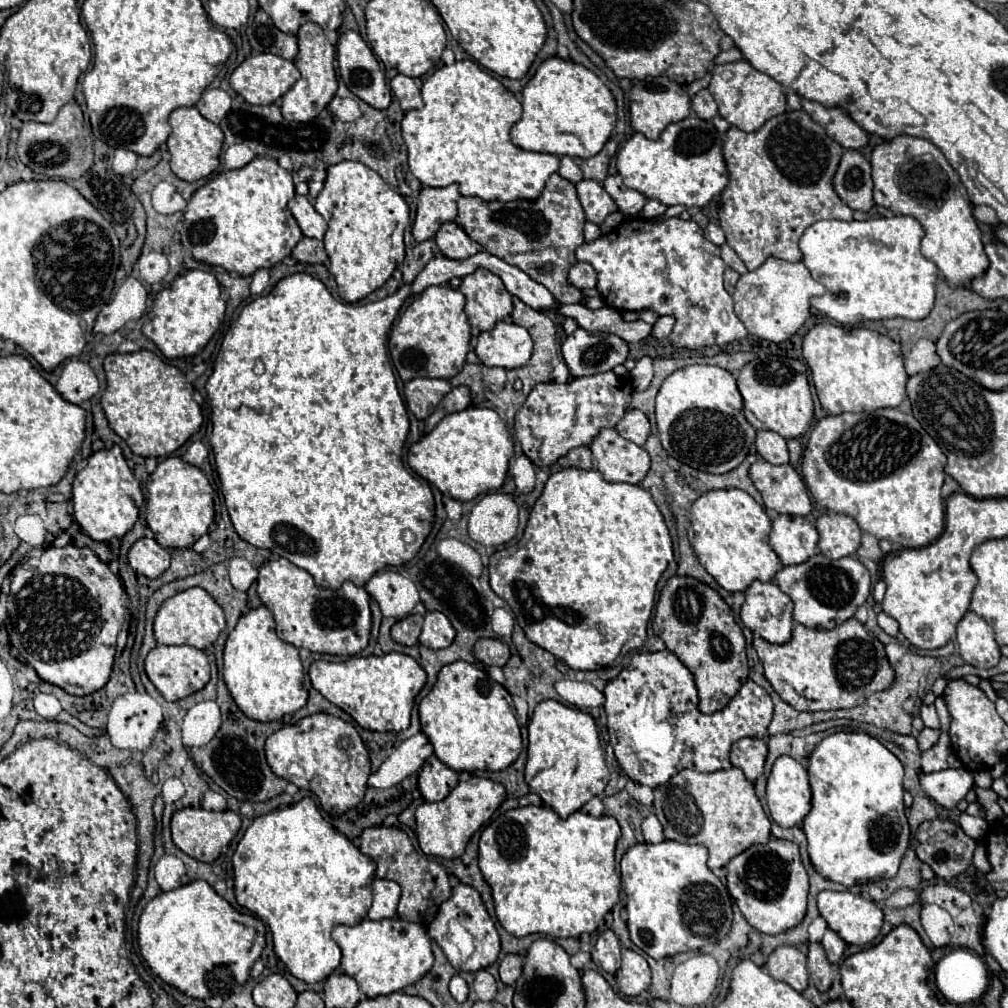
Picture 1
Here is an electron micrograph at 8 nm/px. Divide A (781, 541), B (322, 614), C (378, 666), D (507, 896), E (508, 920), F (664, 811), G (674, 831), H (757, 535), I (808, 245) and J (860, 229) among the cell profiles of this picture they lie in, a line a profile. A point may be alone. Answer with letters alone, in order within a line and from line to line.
A
B
C
D E
F G
H
I J

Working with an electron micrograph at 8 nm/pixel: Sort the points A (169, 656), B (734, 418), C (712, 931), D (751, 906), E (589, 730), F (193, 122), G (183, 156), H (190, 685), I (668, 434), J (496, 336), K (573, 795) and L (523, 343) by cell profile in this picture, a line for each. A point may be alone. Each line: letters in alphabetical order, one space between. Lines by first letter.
A H
B I
C
D
E K
F G
J L

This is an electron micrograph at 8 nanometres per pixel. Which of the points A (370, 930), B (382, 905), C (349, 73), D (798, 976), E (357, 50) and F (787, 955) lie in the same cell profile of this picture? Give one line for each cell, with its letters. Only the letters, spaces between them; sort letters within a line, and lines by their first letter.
A
B
C E
D F

